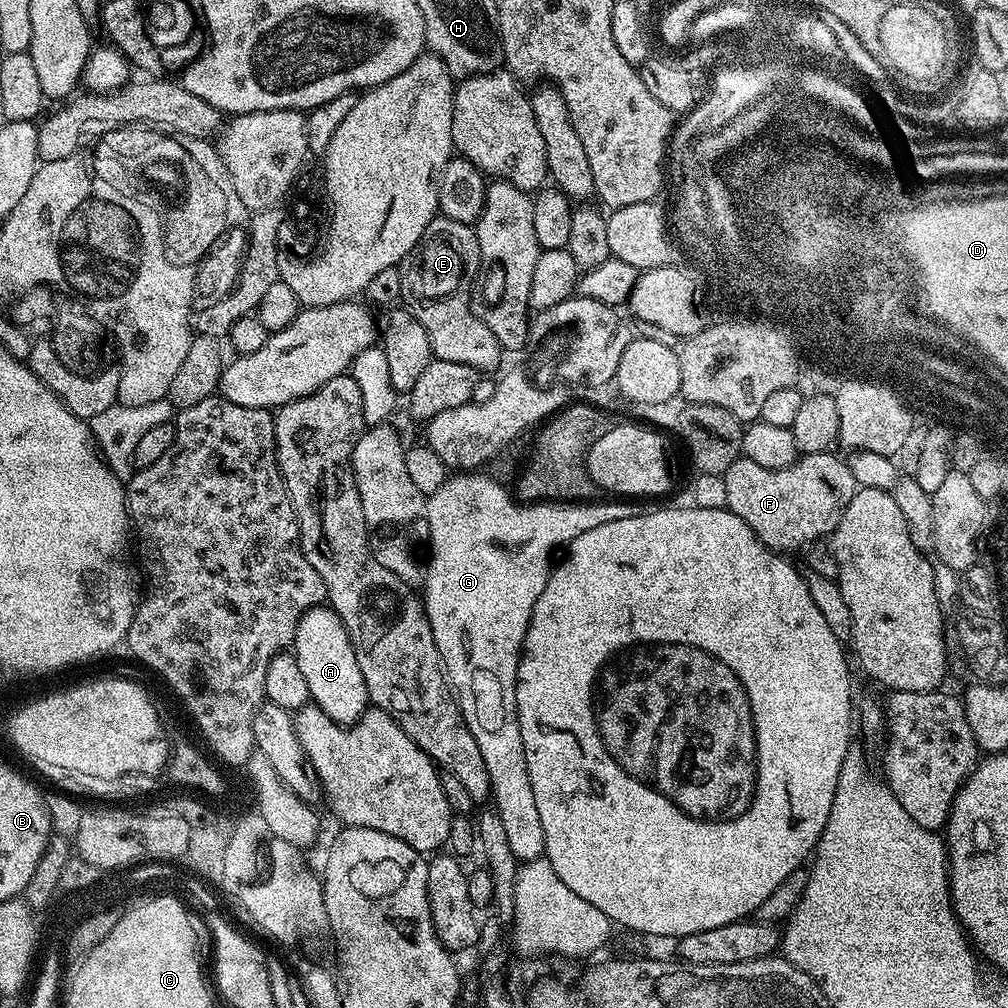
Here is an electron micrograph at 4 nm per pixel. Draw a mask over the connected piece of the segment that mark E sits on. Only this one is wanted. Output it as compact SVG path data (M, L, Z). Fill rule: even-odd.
M437 215L436 219L426 226L422 238L418 238L414 250L406 254L406 258L400 261L398 267L402 274L400 300L403 307L412 312L418 322L422 322L422 330L426 330L426 338L430 338L430 350L435 359L462 362L462 366L474 366L481 374L491 373L488 372L491 368L499 366L502 349L498 338L479 315L472 313L472 283L476 280L476 271L482 267L480 247L473 225L454 222L450 218Z

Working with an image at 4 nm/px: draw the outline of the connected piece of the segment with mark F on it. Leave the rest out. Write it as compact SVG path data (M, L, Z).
M834 453L804 454L785 468L758 466L758 462L743 458L735 460L723 475L728 511L738 514L767 548L781 554L807 549L823 541L823 536L831 537L842 514L846 514L846 506L850 506L850 498L858 491L847 459L839 460Z

